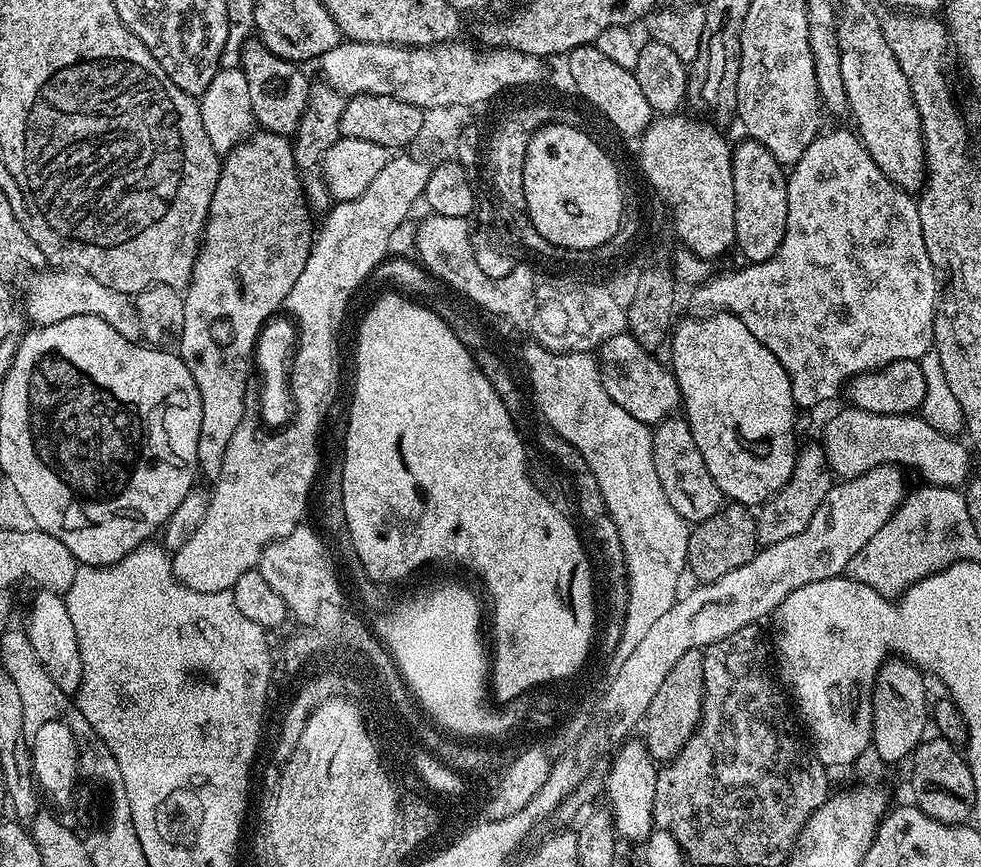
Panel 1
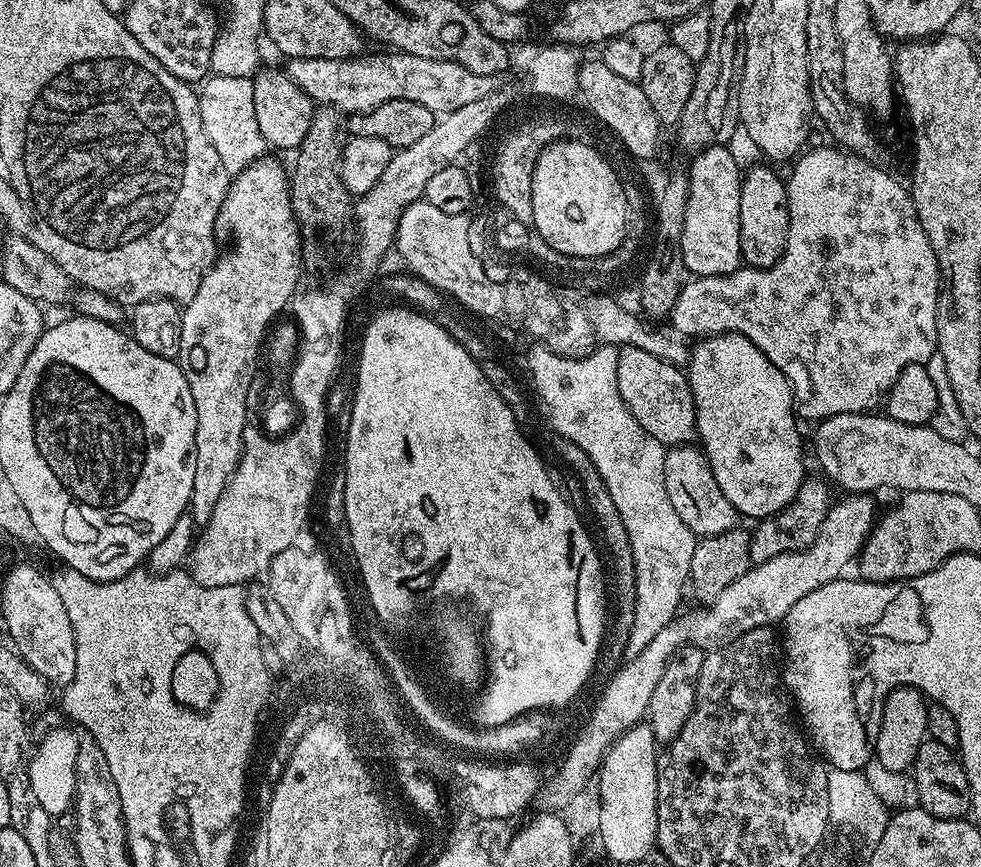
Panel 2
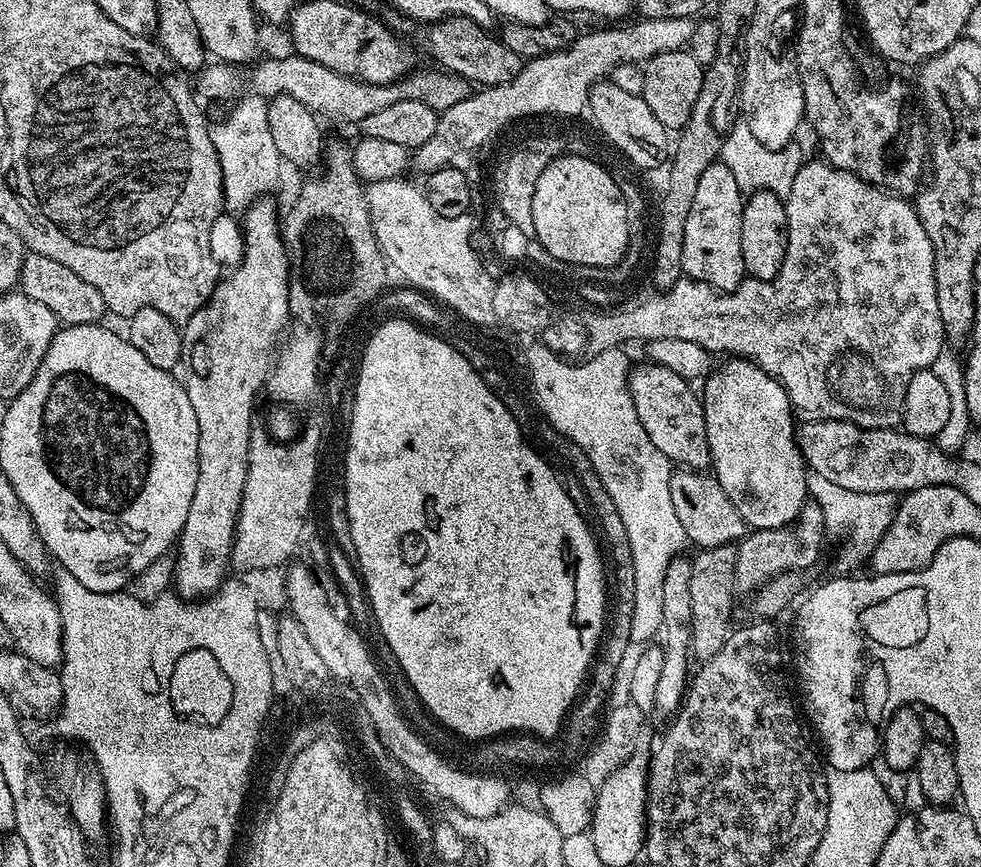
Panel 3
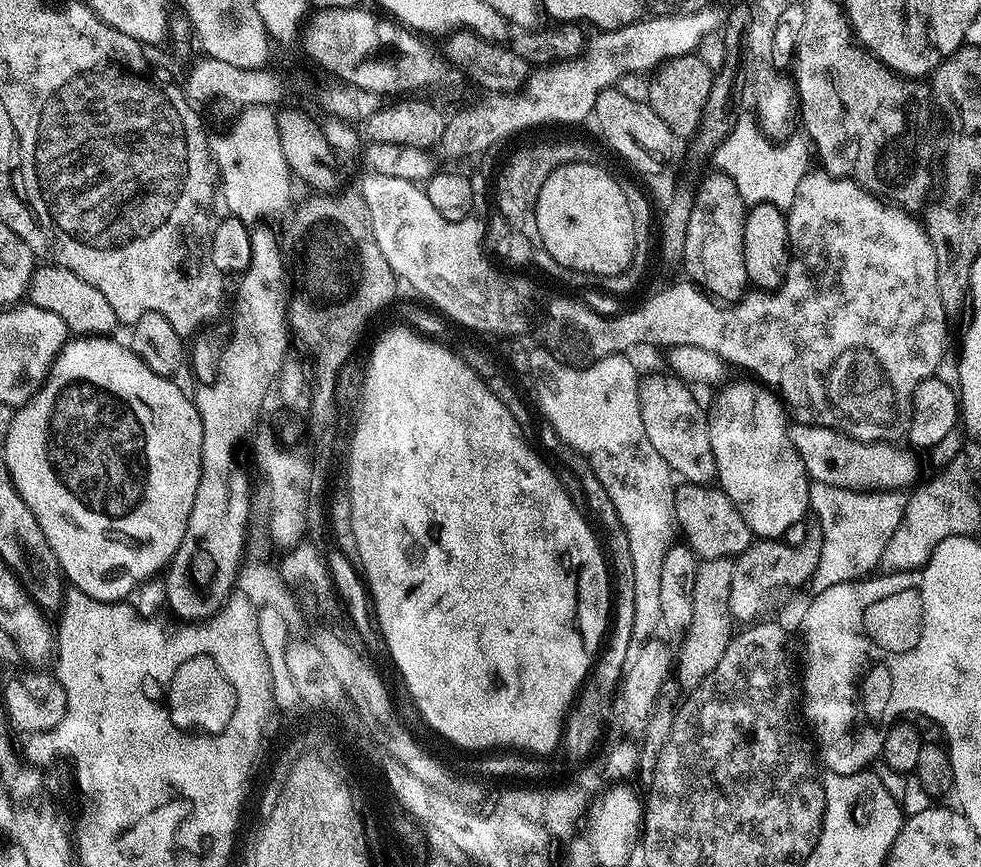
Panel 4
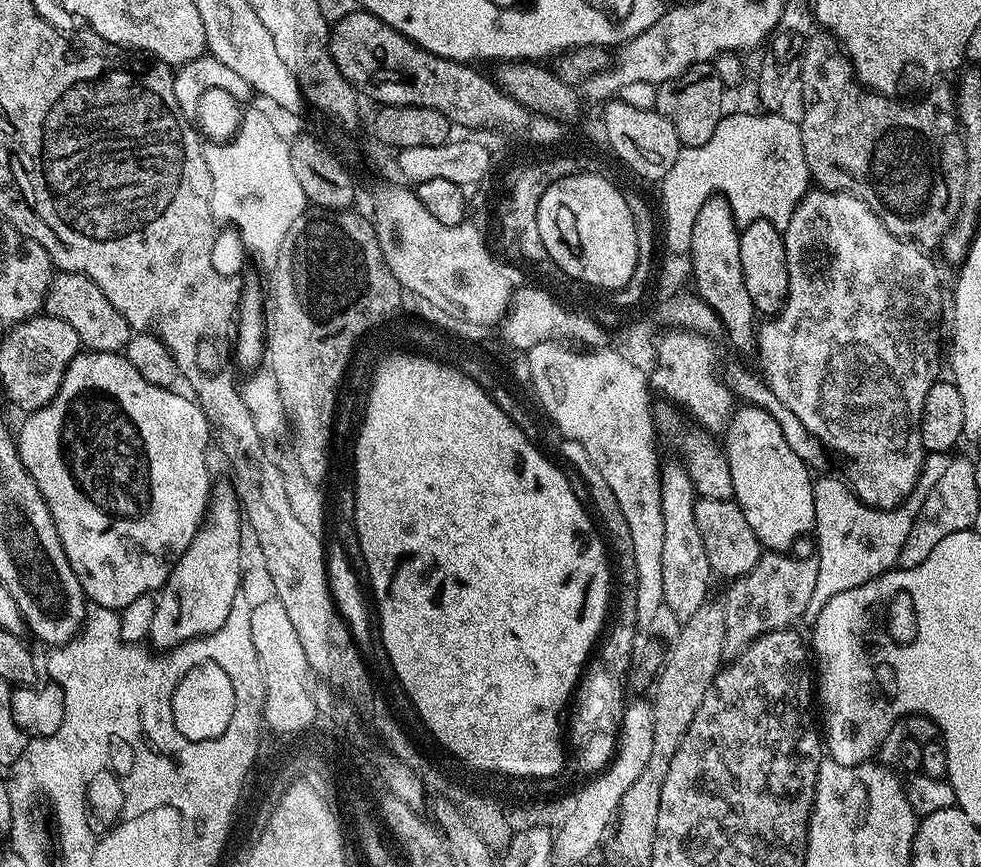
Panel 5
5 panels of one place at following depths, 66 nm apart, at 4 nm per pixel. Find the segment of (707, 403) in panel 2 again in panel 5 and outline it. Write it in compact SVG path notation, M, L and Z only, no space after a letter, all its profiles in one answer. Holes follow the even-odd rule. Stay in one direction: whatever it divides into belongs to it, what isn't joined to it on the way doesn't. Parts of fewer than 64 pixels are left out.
M740 406L733 411L731 418L728 419L728 427L722 433L722 447L724 449L724 457L730 466L730 478L734 481L734 499L740 505L742 514L746 514L746 522L750 522L750 530L754 530L754 534L760 539L761 545L765 549L774 552L783 552L791 549L791 544L795 542L799 536L804 536L813 531L816 526L816 515L814 514L814 483L813 473L810 471L809 465L802 462L802 458L798 458L798 454L794 454L794 450L790 450L790 446L786 442L786 438L782 435L782 426L778 426L778 422L766 410L755 406Z

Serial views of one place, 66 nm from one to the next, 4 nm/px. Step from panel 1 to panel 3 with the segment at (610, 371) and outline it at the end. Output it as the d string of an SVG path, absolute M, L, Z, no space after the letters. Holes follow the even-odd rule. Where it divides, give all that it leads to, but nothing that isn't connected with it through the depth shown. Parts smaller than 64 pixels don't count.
M645 362L631 369L628 374L628 389L630 398L634 398L634 410L638 410L638 422L642 422L642 430L666 454L666 458L672 461L673 465L683 466L685 468L695 468L704 470L711 465L712 455L710 446L706 442L706 418L704 417L704 405L701 397L698 395L689 381L679 377L673 370L667 369L666 366L658 365L653 362Z

